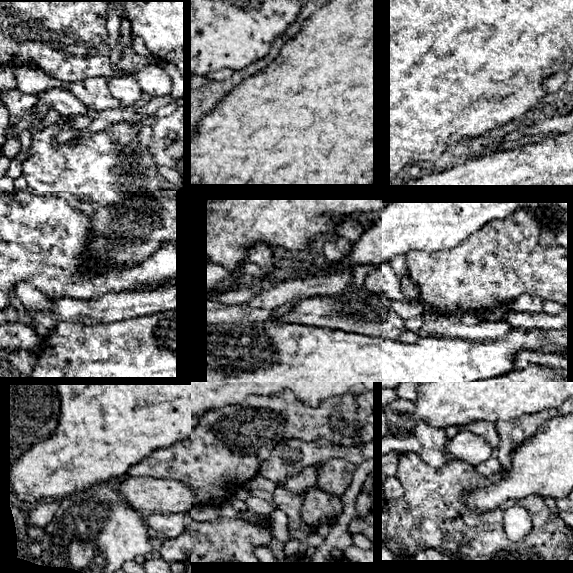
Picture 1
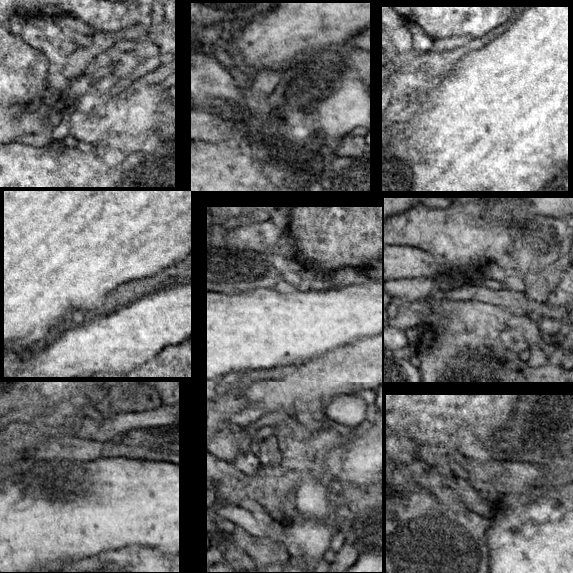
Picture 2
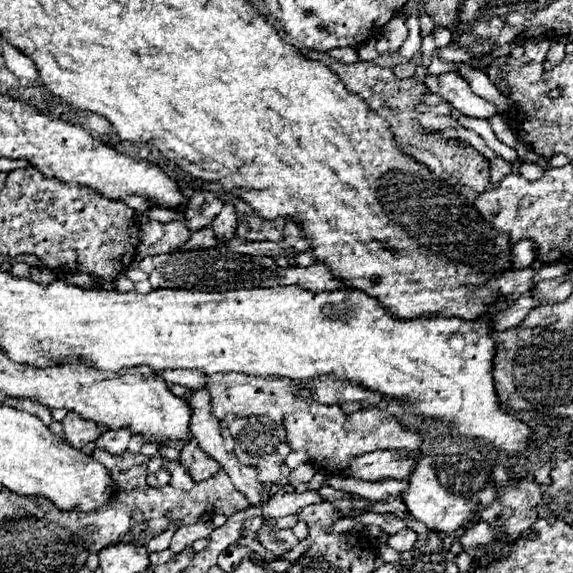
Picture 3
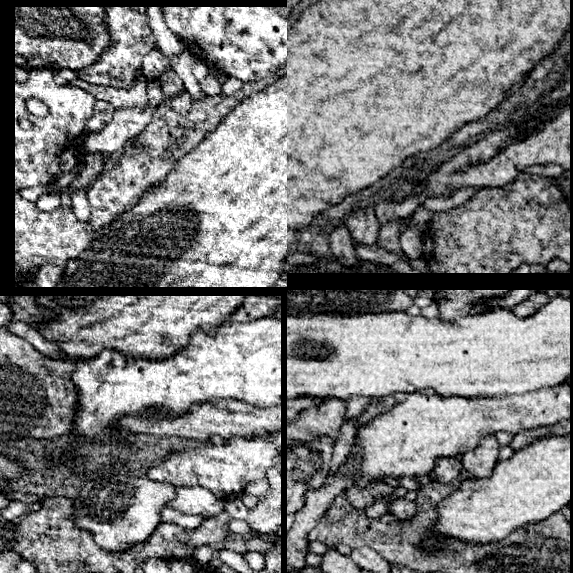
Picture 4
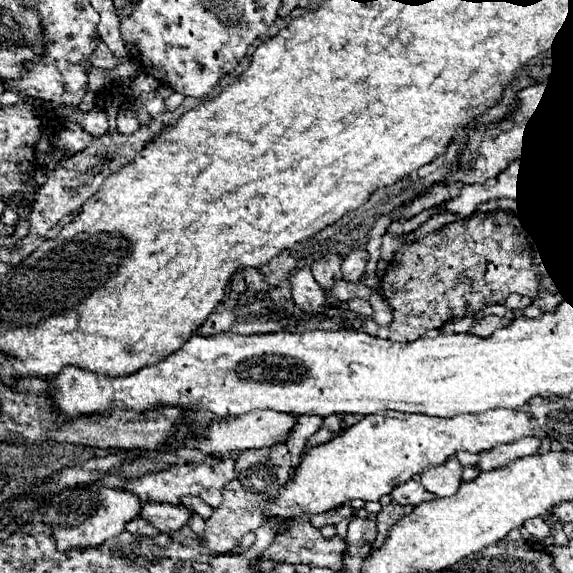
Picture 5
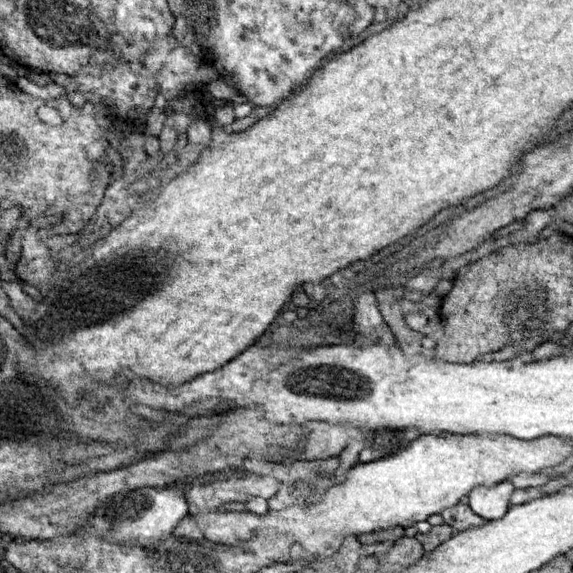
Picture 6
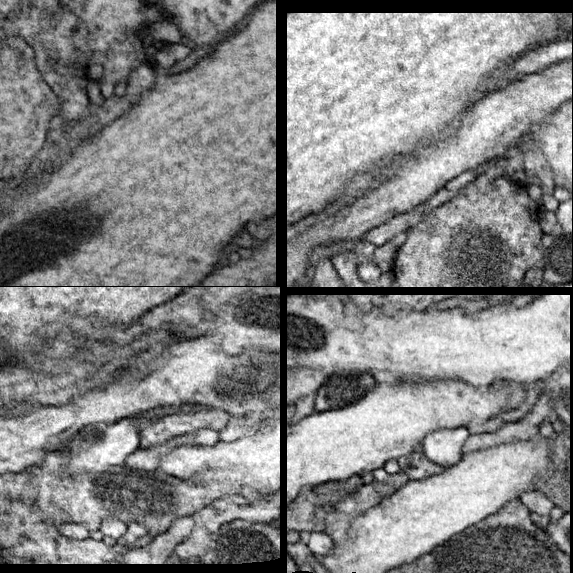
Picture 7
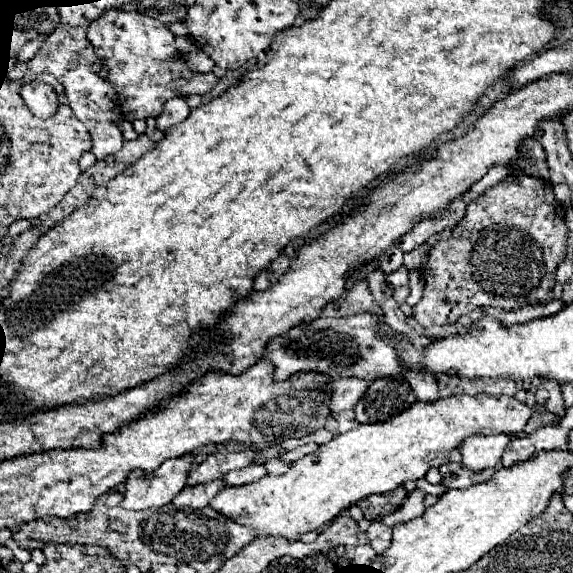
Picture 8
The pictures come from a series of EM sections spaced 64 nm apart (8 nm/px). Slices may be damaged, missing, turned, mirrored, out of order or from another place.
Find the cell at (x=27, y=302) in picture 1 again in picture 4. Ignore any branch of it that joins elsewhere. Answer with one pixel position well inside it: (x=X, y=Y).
(x=47, y=278)

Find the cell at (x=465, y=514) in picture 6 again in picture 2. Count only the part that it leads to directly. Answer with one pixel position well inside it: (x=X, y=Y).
(x=309, y=414)

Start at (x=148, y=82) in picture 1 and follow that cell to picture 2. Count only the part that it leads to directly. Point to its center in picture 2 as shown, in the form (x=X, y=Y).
(x=402, y=37)

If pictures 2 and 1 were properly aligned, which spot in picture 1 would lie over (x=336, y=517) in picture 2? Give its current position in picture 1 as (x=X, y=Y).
(x=459, y=554)

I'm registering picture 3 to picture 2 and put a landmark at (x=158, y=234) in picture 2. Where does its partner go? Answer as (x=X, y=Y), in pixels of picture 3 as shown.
(x=64, y=66)

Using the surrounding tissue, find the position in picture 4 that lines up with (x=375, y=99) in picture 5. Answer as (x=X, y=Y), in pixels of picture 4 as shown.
(x=413, y=63)

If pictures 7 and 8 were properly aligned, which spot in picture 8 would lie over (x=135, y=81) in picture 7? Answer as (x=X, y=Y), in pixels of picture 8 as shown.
(x=167, y=113)

